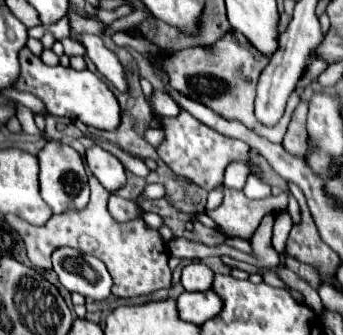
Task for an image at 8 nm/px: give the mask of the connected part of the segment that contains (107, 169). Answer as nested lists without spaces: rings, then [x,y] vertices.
[[[91,146],[85,152],[85,162],[87,162],[89,170],[93,172],[93,176],[97,176],[97,180],[109,192],[125,186],[125,168],[113,154],[105,152],[99,146]]]

